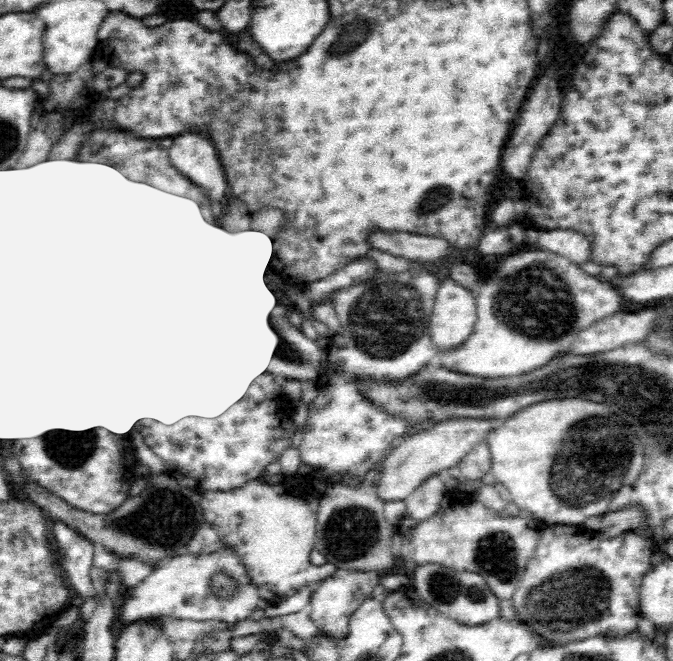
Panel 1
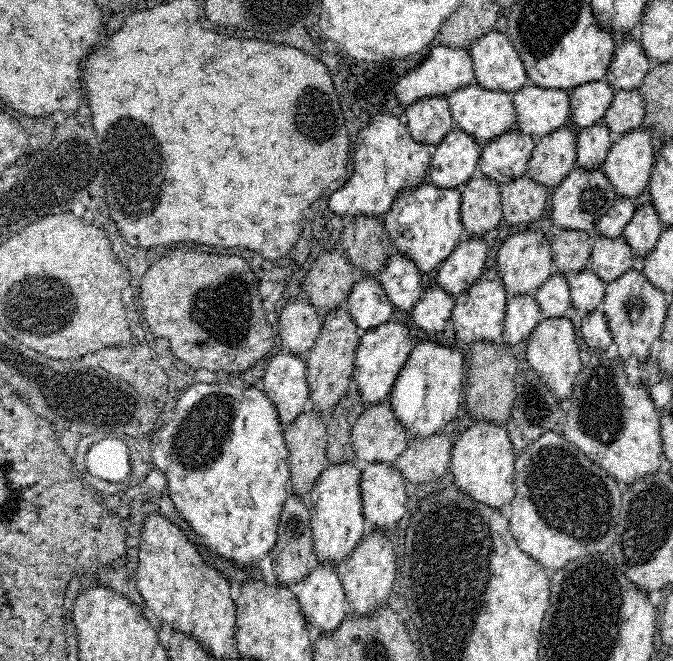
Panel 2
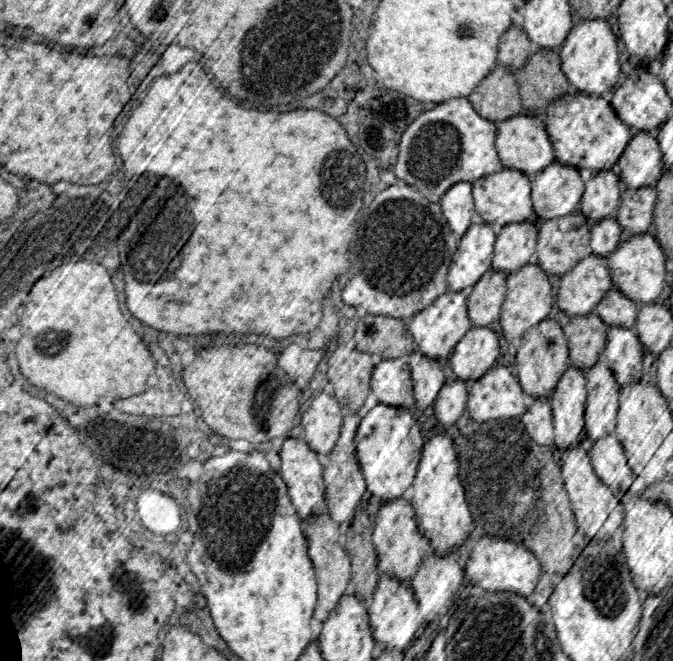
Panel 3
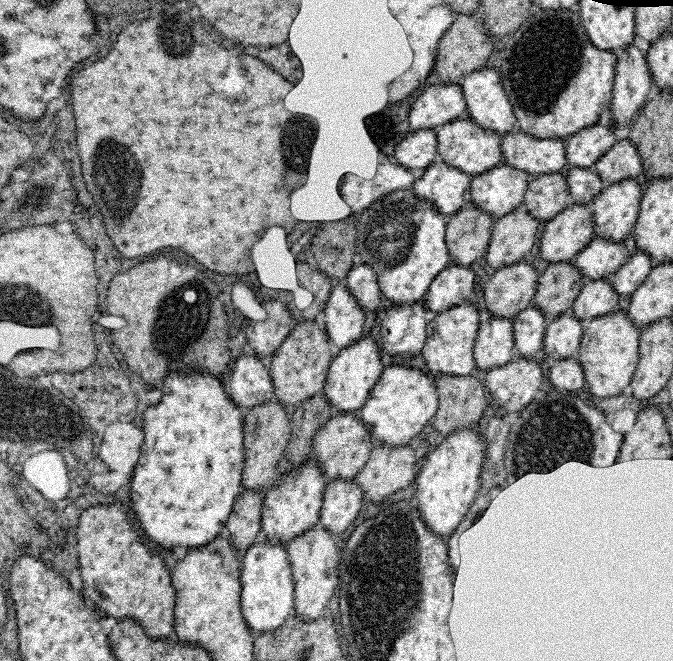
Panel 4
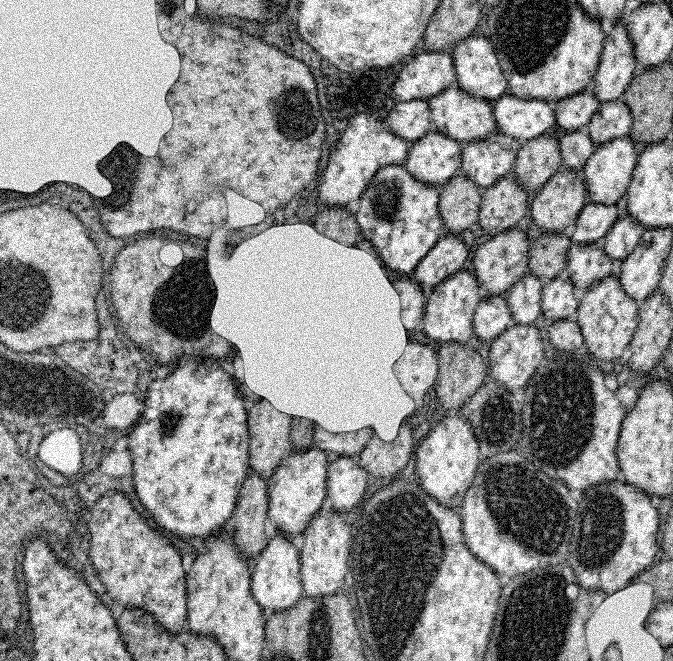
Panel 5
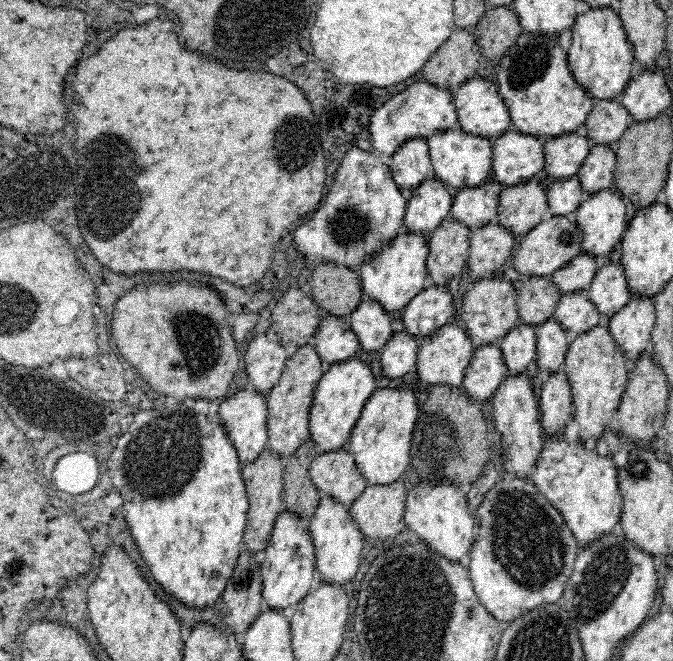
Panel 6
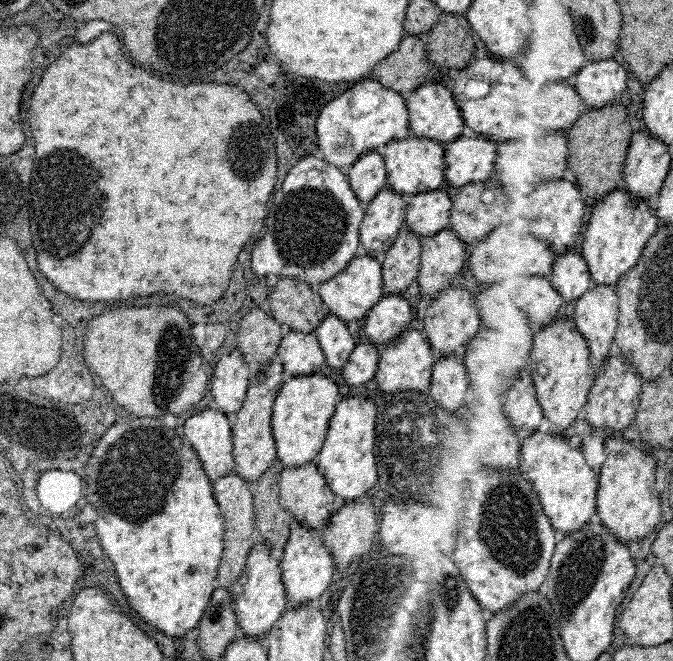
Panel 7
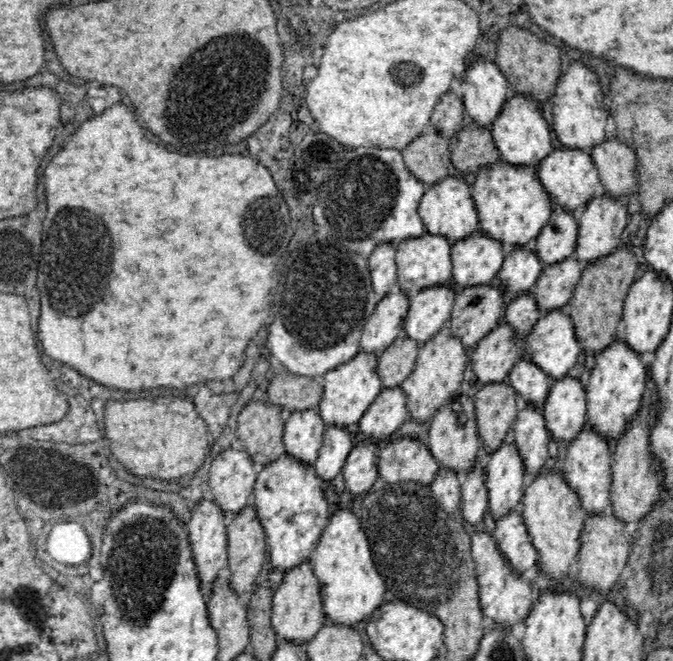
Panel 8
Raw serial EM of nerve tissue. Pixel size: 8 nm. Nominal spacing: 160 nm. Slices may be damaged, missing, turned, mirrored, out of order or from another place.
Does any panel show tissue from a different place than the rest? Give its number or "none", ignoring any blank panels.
1

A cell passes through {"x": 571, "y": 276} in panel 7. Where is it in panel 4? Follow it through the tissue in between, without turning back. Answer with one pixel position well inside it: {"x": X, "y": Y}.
{"x": 626, "y": 281}

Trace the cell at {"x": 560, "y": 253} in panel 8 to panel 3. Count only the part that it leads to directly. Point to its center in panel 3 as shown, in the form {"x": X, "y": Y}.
{"x": 641, "y": 165}

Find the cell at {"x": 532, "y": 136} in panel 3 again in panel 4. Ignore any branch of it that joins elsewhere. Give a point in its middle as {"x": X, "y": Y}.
{"x": 488, "y": 105}

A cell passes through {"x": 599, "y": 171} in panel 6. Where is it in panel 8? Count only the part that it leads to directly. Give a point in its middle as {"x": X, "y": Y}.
{"x": 553, "y": 293}

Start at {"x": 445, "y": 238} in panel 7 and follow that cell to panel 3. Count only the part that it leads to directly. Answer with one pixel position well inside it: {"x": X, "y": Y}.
{"x": 529, "y": 298}

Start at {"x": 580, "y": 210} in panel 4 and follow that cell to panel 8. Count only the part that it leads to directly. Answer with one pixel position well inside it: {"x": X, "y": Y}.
{"x": 493, "y": 358}

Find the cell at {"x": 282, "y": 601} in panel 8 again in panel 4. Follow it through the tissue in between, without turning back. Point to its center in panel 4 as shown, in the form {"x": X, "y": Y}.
{"x": 341, "y": 450}

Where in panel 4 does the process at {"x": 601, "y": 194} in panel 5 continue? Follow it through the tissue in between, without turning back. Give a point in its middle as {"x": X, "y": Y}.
{"x": 614, "y": 213}

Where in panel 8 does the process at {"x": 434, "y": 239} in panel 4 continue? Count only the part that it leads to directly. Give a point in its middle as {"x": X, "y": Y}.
{"x": 348, "y": 392}

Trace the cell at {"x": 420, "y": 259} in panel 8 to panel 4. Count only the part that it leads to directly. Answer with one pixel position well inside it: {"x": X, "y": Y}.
{"x": 467, "y": 148}

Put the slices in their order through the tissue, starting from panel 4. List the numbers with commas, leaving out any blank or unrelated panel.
4, 5, 2, 6, 7, 3, 8

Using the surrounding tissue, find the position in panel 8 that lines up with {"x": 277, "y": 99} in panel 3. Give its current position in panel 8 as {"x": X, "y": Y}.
{"x": 205, "y": 131}

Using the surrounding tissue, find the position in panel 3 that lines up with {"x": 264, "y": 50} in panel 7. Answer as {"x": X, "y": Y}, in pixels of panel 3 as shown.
{"x": 354, "y": 64}

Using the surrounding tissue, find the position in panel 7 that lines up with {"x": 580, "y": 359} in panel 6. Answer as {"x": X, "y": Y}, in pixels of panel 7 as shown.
{"x": 549, "y": 321}

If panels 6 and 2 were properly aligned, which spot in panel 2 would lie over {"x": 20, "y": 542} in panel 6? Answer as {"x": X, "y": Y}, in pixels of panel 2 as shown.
{"x": 66, "y": 543}

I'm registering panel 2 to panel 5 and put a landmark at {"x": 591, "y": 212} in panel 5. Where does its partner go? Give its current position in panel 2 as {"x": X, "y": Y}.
{"x": 616, "y": 180}

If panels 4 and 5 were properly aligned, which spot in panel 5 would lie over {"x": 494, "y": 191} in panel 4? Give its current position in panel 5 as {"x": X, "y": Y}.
{"x": 489, "y": 138}

